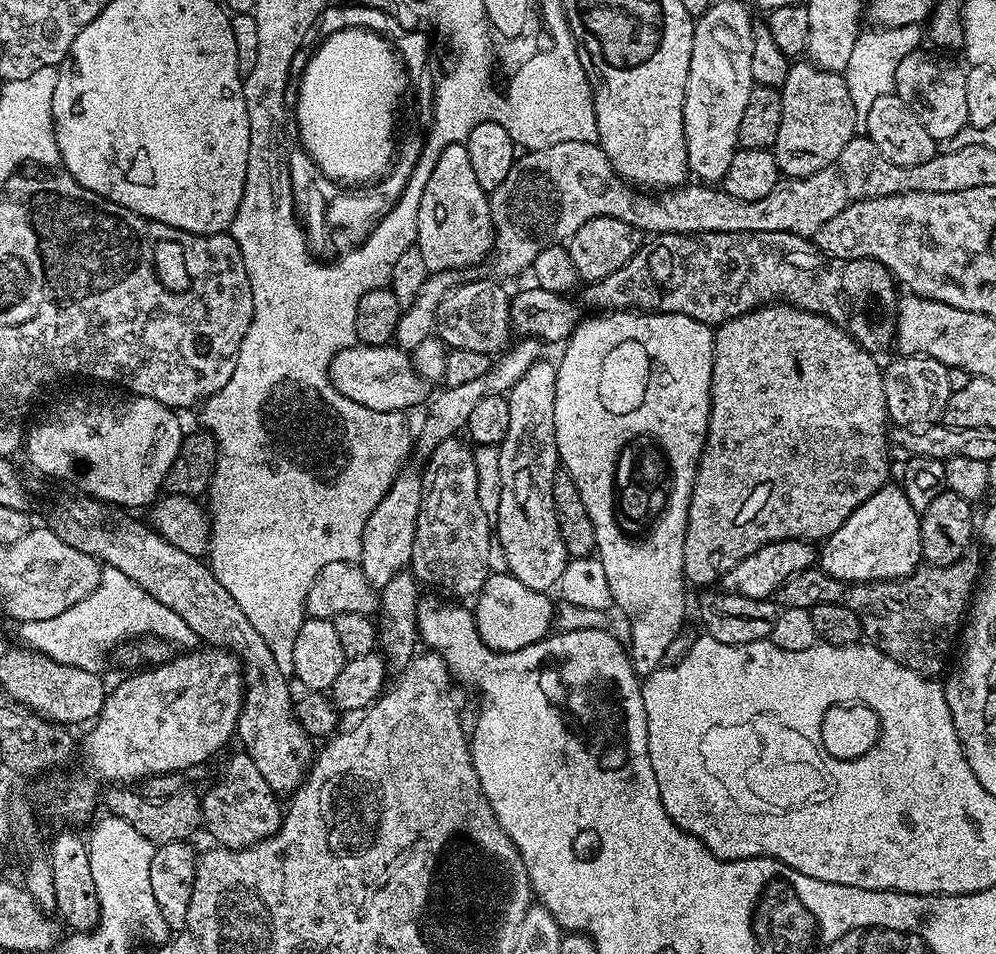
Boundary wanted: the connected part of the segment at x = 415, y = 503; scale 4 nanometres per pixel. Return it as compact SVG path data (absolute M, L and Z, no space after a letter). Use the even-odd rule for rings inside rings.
M401 471L392 485L386 490L382 502L374 506L370 518L366 522L366 530L362 530L362 550L358 561L366 574L366 582L379 590L394 578L394 574L405 571L412 563L414 550L414 530L418 526L418 510L422 502L422 476L419 471Z

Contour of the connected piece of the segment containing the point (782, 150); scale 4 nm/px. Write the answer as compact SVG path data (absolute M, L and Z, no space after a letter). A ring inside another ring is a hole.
M796 62L789 67L786 82L779 89L782 102L782 126L778 126L776 161L785 177L818 174L846 146L858 132L858 117L854 102L850 102L850 90L839 72L822 70L811 62Z

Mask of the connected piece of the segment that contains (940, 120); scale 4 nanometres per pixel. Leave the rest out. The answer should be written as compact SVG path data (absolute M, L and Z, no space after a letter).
M920 50L911 52L902 58L902 62L898 62L894 92L908 103L918 122L926 126L926 134L943 142L968 127L965 69L955 68L936 56L923 56L922 53Z

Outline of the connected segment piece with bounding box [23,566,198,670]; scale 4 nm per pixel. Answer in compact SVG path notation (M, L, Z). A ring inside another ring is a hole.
M107 566L101 567L98 586L86 598L70 606L70 610L66 610L58 618L39 620L37 624L25 627L23 631L23 639L35 651L43 652L59 664L89 670L100 670L103 666L104 647L107 644L123 645L133 638L147 636L166 640L173 646L192 646L198 640L194 630L190 630L190 626L186 626L186 622L182 622L182 618L178 618L172 608L162 606L158 598L146 594L146 590L126 578L122 570Z

